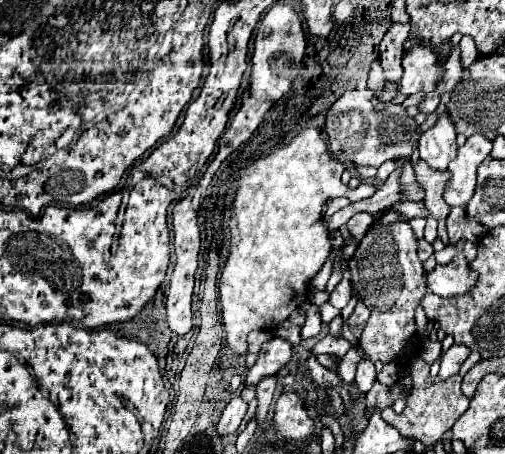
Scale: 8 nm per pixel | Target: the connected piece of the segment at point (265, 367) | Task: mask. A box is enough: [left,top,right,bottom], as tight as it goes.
[245,338,293,386]

